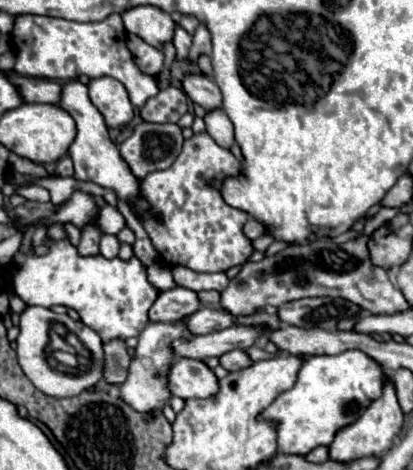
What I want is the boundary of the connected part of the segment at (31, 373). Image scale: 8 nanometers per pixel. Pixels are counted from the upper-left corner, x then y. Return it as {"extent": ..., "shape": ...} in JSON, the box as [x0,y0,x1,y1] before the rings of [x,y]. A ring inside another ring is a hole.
{"extent":[16,306,104,398],"shape":[[[26,306],[24,312],[20,314],[20,334],[18,334],[18,340],[16,340],[16,352],[18,352],[18,362],[24,370],[24,374],[32,380],[32,384],[42,390],[44,394],[48,396],[56,396],[56,398],[70,398],[70,396],[76,396],[80,394],[82,390],[88,390],[92,388],[100,378],[102,378],[102,368],[104,368],[104,360],[102,360],[102,340],[100,336],[88,328],[86,324],[82,324],[80,320],[72,320],[68,314],[56,314],[54,310],[50,308],[44,308],[44,306]],[[52,322],[62,322],[68,330],[72,330],[82,344],[86,344],[86,348],[92,352],[92,366],[88,372],[82,372],[82,374],[66,374],[66,372],[60,372],[60,370],[54,370],[48,360],[46,360],[46,346],[50,342],[48,338],[48,332],[50,332],[50,324]]]}

